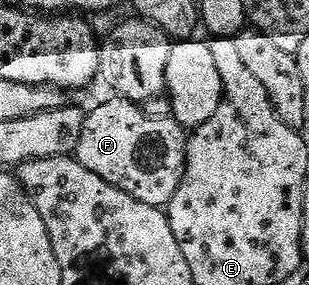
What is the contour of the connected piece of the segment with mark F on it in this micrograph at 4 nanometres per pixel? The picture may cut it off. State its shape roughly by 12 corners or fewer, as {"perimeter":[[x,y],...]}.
{"perimeter":[[111,96],[73,156],[105,184],[166,208],[188,131]]}

